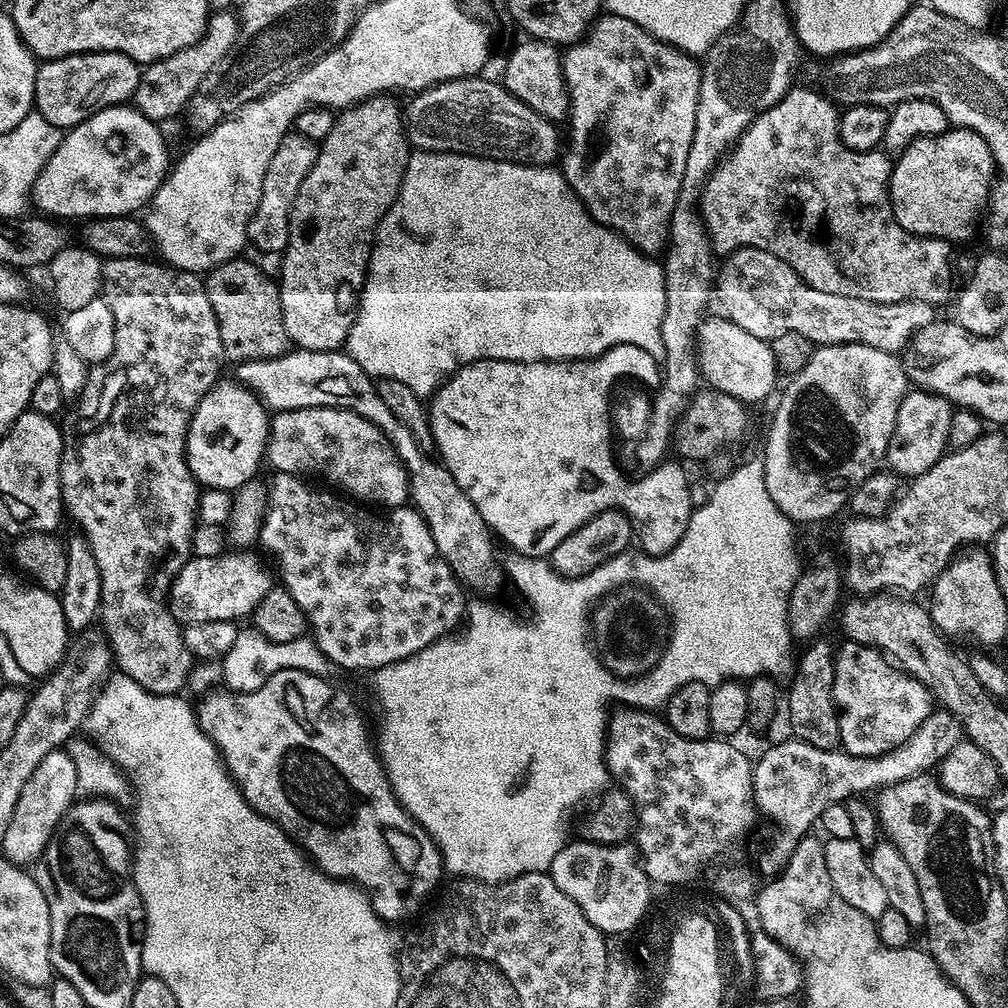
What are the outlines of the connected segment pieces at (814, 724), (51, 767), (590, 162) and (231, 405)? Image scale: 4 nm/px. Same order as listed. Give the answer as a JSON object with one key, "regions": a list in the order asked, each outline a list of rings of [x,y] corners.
{"regions":[[[[824,638],[809,644],[812,645],[801,654],[796,677],[788,688],[788,724],[792,727],[791,735],[822,750],[839,749],[841,747],[840,717],[832,697],[836,669],[834,648],[831,648]]],[[[57,750],[46,754],[42,762],[38,762],[34,774],[26,778],[26,786],[22,786],[22,794],[18,794],[18,806],[14,806],[14,814],[10,818],[10,826],[6,826],[6,834],[2,838],[4,844],[3,859],[12,864],[32,866],[41,859],[60,820],[74,803],[77,795],[78,774],[74,774],[74,762],[70,762],[67,750]]],[[[611,14],[601,15],[588,29],[584,39],[576,41],[562,56],[562,71],[564,81],[568,85],[570,121],[572,120],[572,137],[568,140],[568,153],[565,154],[564,165],[562,165],[566,182],[576,192],[576,197],[582,201],[584,209],[599,224],[611,228],[646,256],[655,257],[663,253],[668,244],[668,223],[672,221],[674,206],[678,202],[682,178],[686,174],[686,157],[690,155],[690,142],[694,138],[696,111],[700,101],[700,69],[701,65],[687,52],[666,43],[665,40],[654,38],[649,32],[642,30],[642,26],[630,22],[630,18]]],[[[221,379],[213,384],[212,389],[204,396],[195,401],[196,409],[193,407],[188,421],[188,469],[196,478],[197,485],[205,489],[217,488],[223,492],[235,493],[236,490],[246,482],[250,482],[258,476],[260,463],[266,460],[266,449],[268,446],[268,429],[270,427],[270,412],[263,400],[245,388],[243,384],[235,379]]]]}

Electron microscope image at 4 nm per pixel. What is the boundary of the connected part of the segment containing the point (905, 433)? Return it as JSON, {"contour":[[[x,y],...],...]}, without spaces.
{"contour":[[[909,390],[902,406],[898,406],[898,422],[894,422],[894,434],[890,434],[887,467],[900,478],[926,474],[926,470],[930,470],[930,466],[945,455],[953,411],[954,405],[946,398],[936,396],[933,392]]]}

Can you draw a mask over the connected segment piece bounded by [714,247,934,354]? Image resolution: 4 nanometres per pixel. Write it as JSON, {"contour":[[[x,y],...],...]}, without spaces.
{"contour":[[[738,248],[723,257],[724,265],[719,265],[714,276],[714,308],[717,313],[737,326],[742,326],[749,334],[754,334],[767,342],[780,337],[781,334],[793,332],[802,334],[813,346],[826,344],[861,344],[874,346],[874,350],[882,350],[898,354],[903,351],[908,341],[917,332],[933,323],[933,305],[917,300],[903,300],[893,304],[870,302],[866,298],[850,298],[846,294],[826,294],[822,290],[814,290],[792,267],[782,262],[774,254],[759,252],[756,248]]]}

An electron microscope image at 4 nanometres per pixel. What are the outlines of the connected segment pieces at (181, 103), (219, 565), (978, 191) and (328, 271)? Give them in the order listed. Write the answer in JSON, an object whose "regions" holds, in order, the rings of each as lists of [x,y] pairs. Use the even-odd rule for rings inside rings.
{"regions":[[[[216,10],[209,15],[208,25],[203,36],[200,36],[190,46],[170,54],[170,58],[155,60],[141,71],[140,84],[136,88],[134,97],[134,107],[137,112],[141,112],[147,120],[161,122],[168,120],[171,116],[176,116],[185,111],[188,106],[188,99],[198,90],[202,78],[218,66],[218,62],[232,49],[236,43],[236,30],[238,20],[235,15],[231,16],[231,11]]],[[[228,550],[223,556],[202,558],[192,556],[184,563],[171,585],[170,611],[181,625],[210,622],[211,620],[242,621],[251,617],[253,610],[266,598],[274,586],[270,573],[252,550]]],[[[952,126],[937,136],[923,136],[905,152],[899,153],[893,163],[888,189],[892,216],[898,226],[910,234],[946,240],[953,246],[959,246],[975,232],[977,235],[997,176],[996,160],[990,146],[976,132]]],[[[388,94],[371,96],[369,100],[361,100],[358,104],[353,104],[351,108],[345,108],[337,115],[334,122],[334,130],[319,145],[316,153],[316,165],[306,174],[298,194],[294,198],[292,207],[292,217],[290,218],[290,238],[288,246],[282,253],[284,265],[280,268],[278,283],[280,286],[280,301],[282,302],[282,318],[286,326],[286,334],[289,341],[296,348],[305,348],[306,350],[322,350],[323,352],[335,352],[347,341],[350,334],[350,326],[356,317],[356,309],[360,302],[360,292],[364,288],[364,279],[368,276],[368,260],[372,256],[372,241],[376,227],[380,224],[380,219],[387,214],[390,206],[396,201],[396,195],[400,193],[404,171],[408,165],[410,155],[410,145],[408,143],[408,134],[406,131],[406,120],[402,115],[402,108],[392,101],[393,97]]]]}

